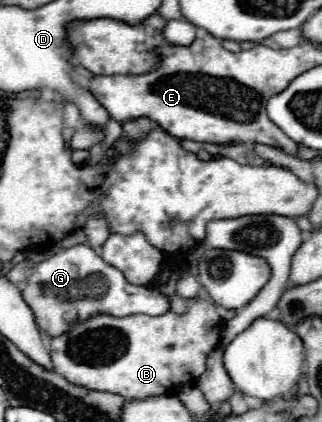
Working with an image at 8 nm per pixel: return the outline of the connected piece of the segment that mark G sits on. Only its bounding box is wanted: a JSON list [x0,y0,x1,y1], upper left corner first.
[21,245,171,337]

